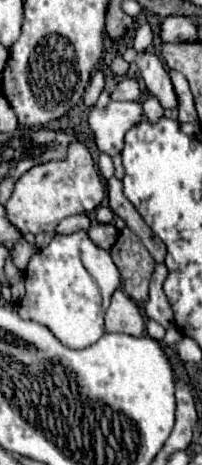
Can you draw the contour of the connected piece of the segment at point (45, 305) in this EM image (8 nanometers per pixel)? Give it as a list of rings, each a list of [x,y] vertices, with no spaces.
[[[78,231],[72,235],[54,235],[52,243],[44,247],[42,251],[38,249],[24,273],[26,281],[26,295],[24,299],[18,301],[18,315],[22,319],[30,319],[36,323],[46,325],[62,345],[70,349],[84,349],[86,345],[92,345],[104,335],[104,311],[106,303],[110,303],[112,293],[120,287],[120,273],[110,257],[108,251],[96,247],[86,231]]]

